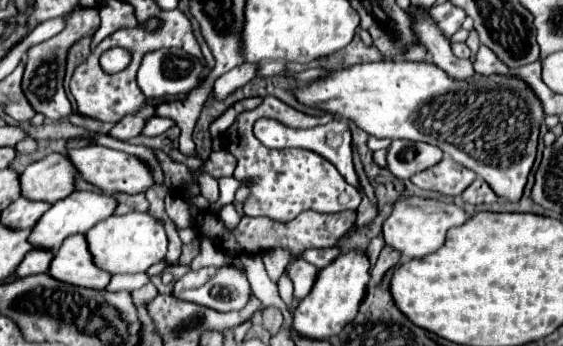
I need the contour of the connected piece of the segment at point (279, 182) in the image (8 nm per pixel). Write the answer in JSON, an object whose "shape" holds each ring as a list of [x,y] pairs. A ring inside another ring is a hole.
{"shape":[[[272,95],[264,97],[260,107],[252,111],[242,111],[236,117],[234,129],[238,133],[238,141],[228,147],[232,155],[238,159],[234,177],[254,179],[254,185],[250,187],[250,199],[246,199],[246,205],[244,205],[246,215],[260,215],[278,223],[288,223],[306,209],[312,209],[318,213],[340,213],[340,211],[356,209],[360,205],[360,193],[354,187],[350,187],[342,179],[338,169],[322,155],[308,149],[282,149],[282,151],[268,149],[256,137],[252,137],[252,125],[258,117],[278,119],[288,127],[318,127],[334,119],[334,115],[322,115],[322,117],[304,115],[302,111],[296,111],[294,107],[282,103],[278,97],[272,97]]]}

